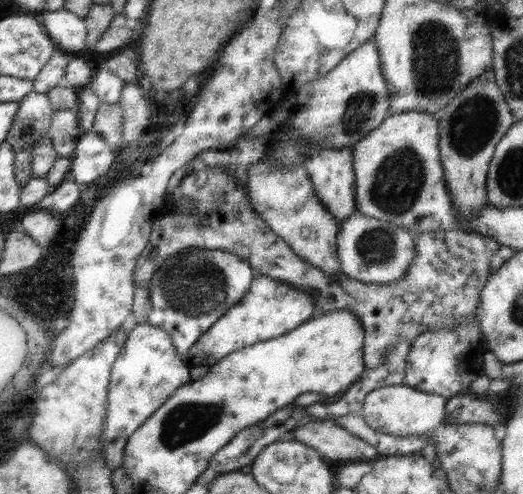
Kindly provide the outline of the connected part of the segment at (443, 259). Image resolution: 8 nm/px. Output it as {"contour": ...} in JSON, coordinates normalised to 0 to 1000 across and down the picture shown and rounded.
{"contour":[[[419,332],[371,340],[344,366],[337,395],[361,401],[371,425],[352,433],[317,425],[291,455],[285,494],[272,506],[254,547],[258,583],[287,583],[289,559],[308,528],[350,502],[424,504],[453,514],[482,540],[488,561],[514,559],[570,587],[595,591],[610,636],[671,628],[698,668],[698,747],[727,743],[740,709],[767,680],[792,684],[813,668],[855,666],[887,642],[906,642],[922,585],[941,557],[939,522],[958,500],[933,476],[918,482],[914,472],[880,464],[788,470],[793,520],[772,563],[750,575],[700,573],[665,563],[658,553],[625,559],[618,547],[574,522],[486,427],[470,374],[453,368],[449,350],[424,346]]]}

